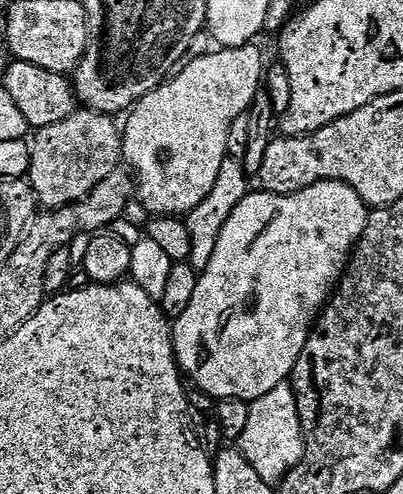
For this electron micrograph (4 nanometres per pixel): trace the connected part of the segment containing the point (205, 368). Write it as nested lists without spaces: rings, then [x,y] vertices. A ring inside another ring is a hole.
[[[325,180],[316,186],[308,186],[291,196],[277,196],[271,192],[261,190],[251,191],[232,210],[228,222],[224,222],[224,230],[220,230],[220,238],[216,242],[216,250],[212,250],[212,258],[208,266],[201,269],[196,294],[192,294],[192,302],[188,302],[188,310],[176,317],[172,324],[174,333],[174,357],[178,359],[178,367],[187,377],[194,379],[194,384],[202,392],[214,396],[215,401],[224,398],[240,398],[251,402],[260,399],[268,390],[276,390],[278,384],[287,383],[294,375],[294,367],[300,358],[300,350],[310,337],[310,330],[314,327],[314,321],[318,319],[327,300],[337,289],[338,281],[354,255],[354,247],[358,245],[358,239],[366,225],[368,205],[356,194],[352,186],[348,186],[339,180]]]

